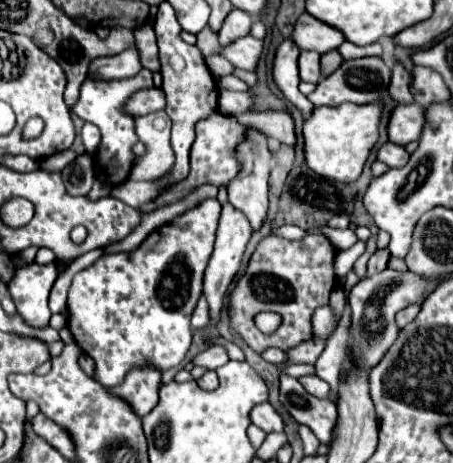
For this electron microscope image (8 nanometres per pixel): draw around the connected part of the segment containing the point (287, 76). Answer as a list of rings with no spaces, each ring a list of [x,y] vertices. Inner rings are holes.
[[[285,39],[275,55],[275,63],[273,63],[273,77],[277,87],[283,91],[283,95],[301,109],[301,113],[305,117],[309,117],[313,113],[313,103],[297,89],[299,85],[299,69],[297,69],[297,59],[299,59],[299,47],[295,45],[293,39]]]

